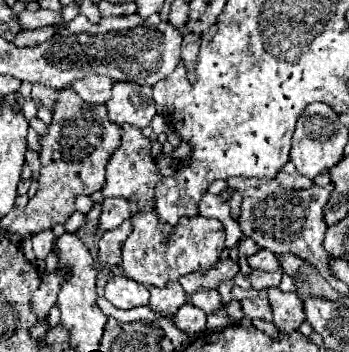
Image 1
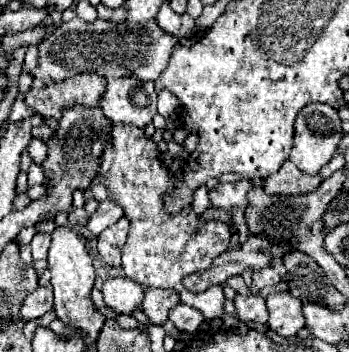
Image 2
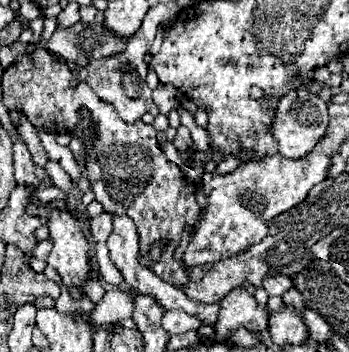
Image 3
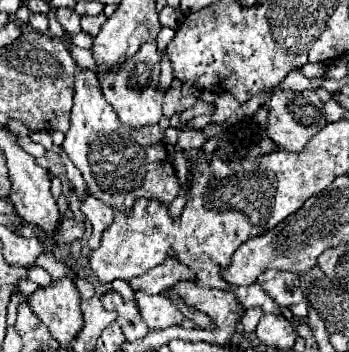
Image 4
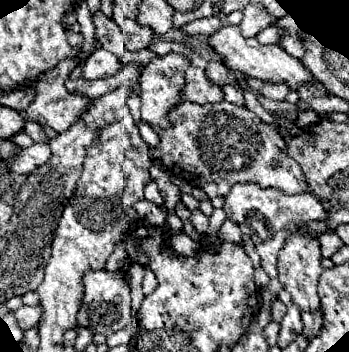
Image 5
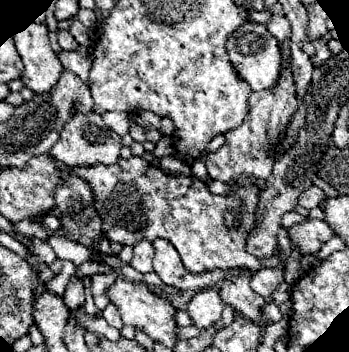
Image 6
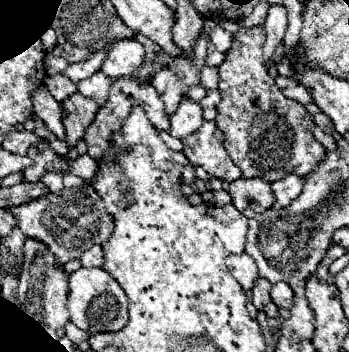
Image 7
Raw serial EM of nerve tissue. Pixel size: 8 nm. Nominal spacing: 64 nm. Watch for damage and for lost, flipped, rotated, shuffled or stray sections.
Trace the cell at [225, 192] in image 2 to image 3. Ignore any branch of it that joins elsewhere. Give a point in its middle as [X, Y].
[238, 216]

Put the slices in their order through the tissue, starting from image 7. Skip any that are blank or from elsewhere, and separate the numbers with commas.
7, 1, 2, 6, 3, 5, 4

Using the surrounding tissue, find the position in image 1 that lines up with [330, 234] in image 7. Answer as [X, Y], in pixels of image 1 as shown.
[103, 26]

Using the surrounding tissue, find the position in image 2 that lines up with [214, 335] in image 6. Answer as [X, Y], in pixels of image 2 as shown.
[105, 324]

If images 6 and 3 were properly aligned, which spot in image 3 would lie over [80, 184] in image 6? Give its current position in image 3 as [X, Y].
[104, 127]

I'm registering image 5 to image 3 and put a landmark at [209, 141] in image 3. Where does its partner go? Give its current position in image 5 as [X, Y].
[157, 217]

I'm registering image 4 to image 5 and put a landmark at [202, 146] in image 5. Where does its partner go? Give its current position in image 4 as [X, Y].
[139, 177]

